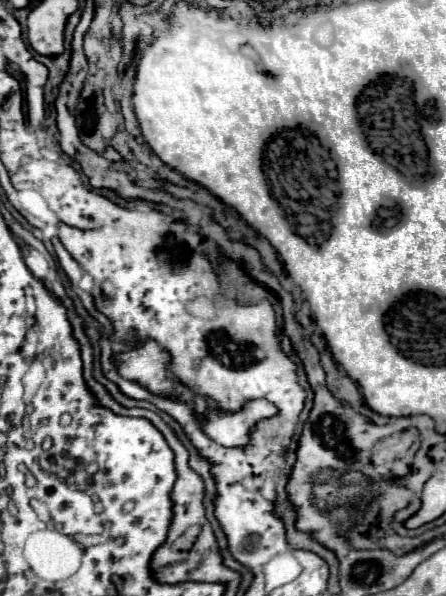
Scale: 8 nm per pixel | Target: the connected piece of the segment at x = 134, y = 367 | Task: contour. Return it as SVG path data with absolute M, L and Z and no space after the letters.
M145 342L133 350L133 354L117 354L115 362L121 362L121 376L141 382L153 394L173 394L173 382L167 378L169 370L165 370L165 362L169 362L169 354L161 354L161 346L157 342Z

